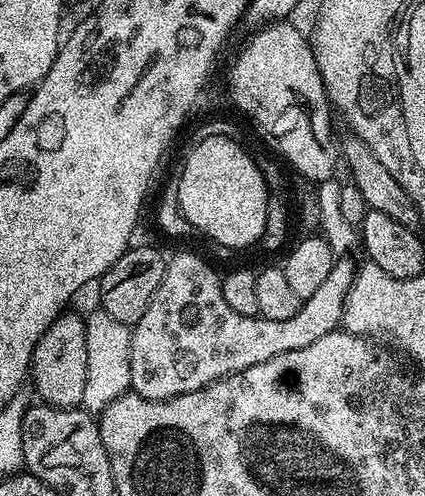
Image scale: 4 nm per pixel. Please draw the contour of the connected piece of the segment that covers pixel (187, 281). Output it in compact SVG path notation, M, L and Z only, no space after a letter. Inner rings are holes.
M177 254L170 257L165 264L165 275L151 296L151 304L147 304L147 312L139 316L132 326L131 336L131 380L132 393L143 396L152 402L162 402L175 396L183 396L187 392L195 392L199 388L209 386L213 382L225 378L228 374L238 374L240 370L251 368L255 364L263 364L263 360L271 360L271 356L279 356L283 352L295 352L299 348L307 348L319 340L319 336L327 336L341 326L343 304L347 292L353 283L355 262L352 257L341 256L336 259L327 280L315 291L315 296L304 299L301 307L287 320L271 320L270 318L248 318L239 316L223 300L221 287L222 275L216 274L197 254Z

